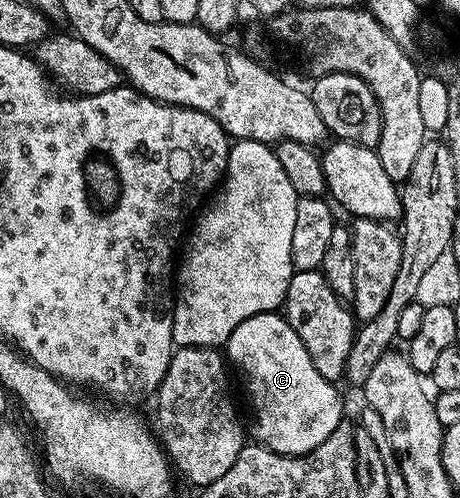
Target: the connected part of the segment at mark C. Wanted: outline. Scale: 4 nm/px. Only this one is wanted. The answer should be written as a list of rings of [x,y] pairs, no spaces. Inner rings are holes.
[[[264,312],[239,322],[223,348],[228,363],[235,372],[237,367],[249,391],[254,412],[251,436],[256,443],[284,456],[302,456],[315,450],[331,435],[331,430],[343,423],[338,385],[315,370],[307,346],[299,342],[299,334],[291,330],[284,315]]]

